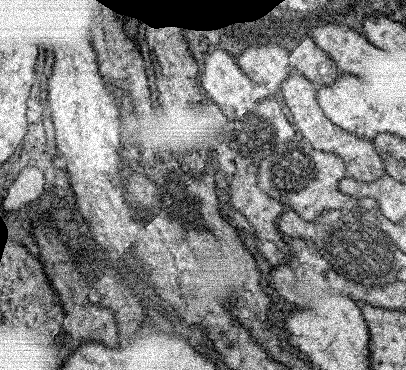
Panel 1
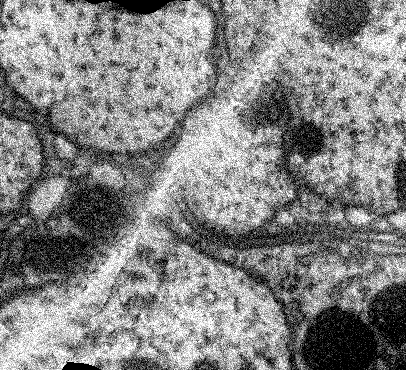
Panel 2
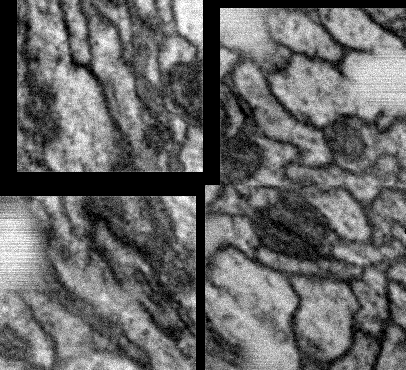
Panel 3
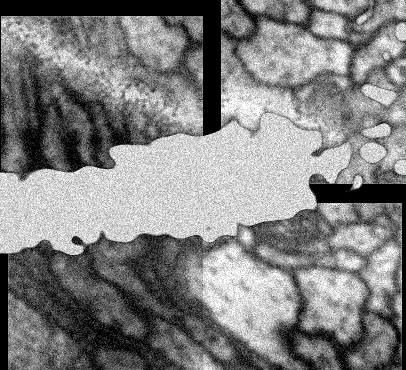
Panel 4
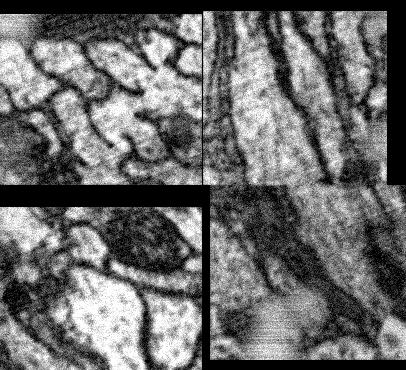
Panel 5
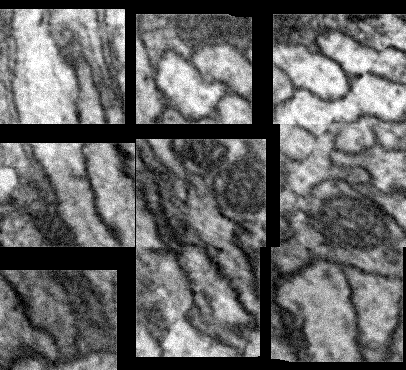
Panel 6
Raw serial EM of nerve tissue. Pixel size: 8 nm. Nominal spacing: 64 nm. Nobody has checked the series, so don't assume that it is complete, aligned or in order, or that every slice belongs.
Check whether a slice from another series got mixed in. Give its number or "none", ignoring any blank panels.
2

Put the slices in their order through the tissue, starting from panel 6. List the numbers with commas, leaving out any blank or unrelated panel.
6, 1, 5, 3, 4

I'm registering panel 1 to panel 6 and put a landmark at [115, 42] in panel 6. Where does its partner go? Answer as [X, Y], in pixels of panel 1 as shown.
[155, 50]

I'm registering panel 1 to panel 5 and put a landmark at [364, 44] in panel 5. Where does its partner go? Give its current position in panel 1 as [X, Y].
[179, 53]

